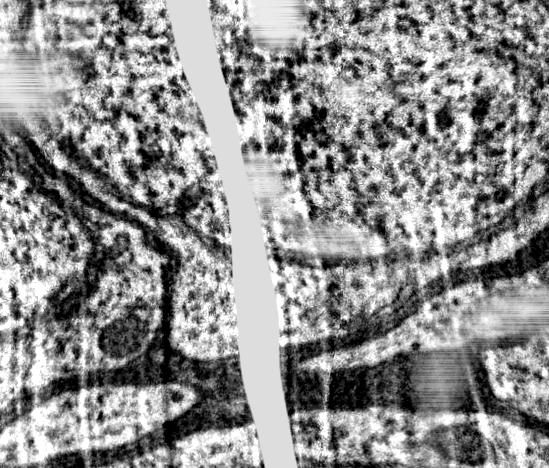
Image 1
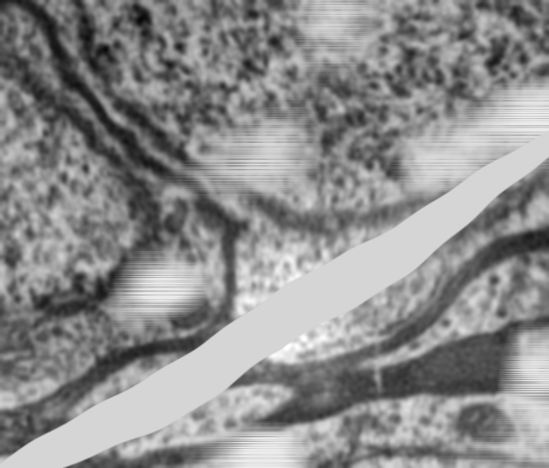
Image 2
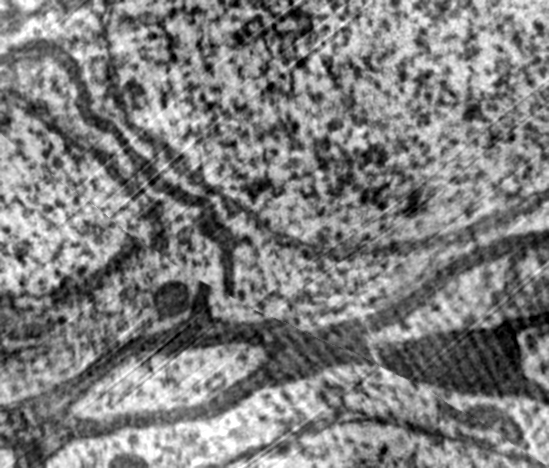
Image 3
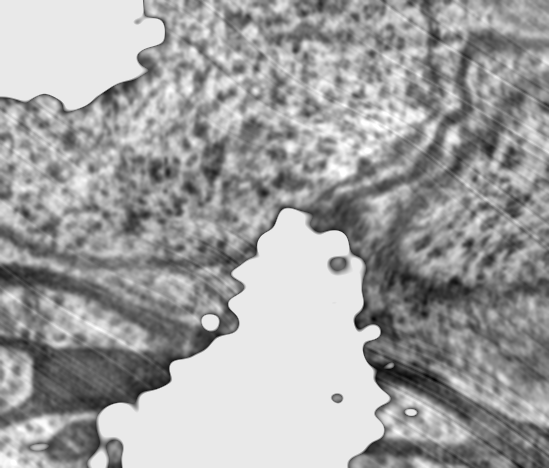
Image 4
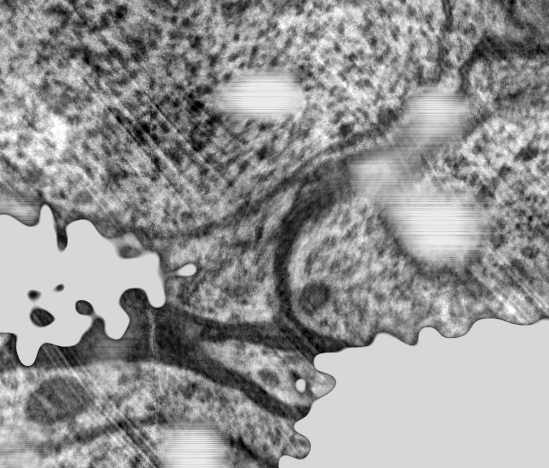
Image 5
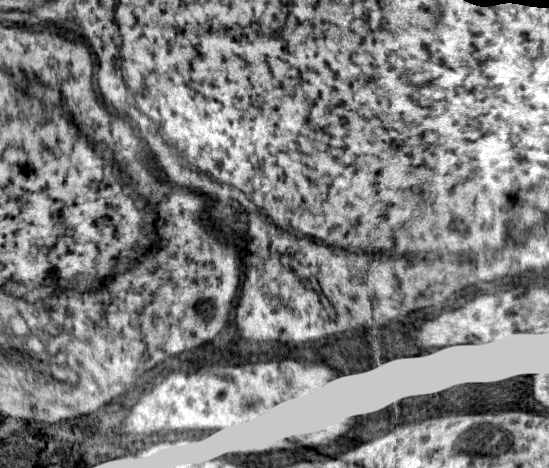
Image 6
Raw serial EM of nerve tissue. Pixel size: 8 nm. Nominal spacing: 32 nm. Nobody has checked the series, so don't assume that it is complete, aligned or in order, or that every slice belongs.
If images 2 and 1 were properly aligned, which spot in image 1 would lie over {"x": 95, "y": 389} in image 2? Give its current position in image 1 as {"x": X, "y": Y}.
{"x": 16, "y": 427}

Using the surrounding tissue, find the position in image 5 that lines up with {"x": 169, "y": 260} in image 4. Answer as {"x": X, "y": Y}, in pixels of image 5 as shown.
{"x": 133, "y": 224}

